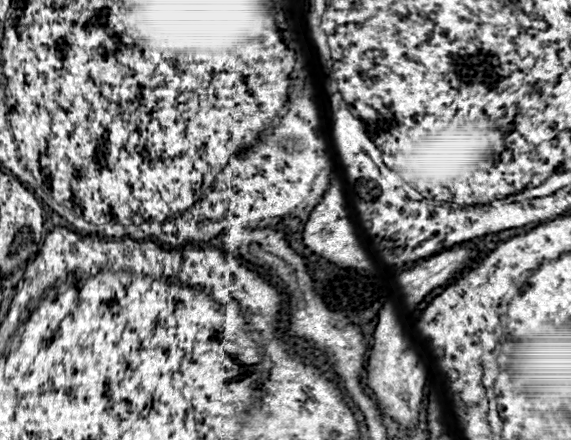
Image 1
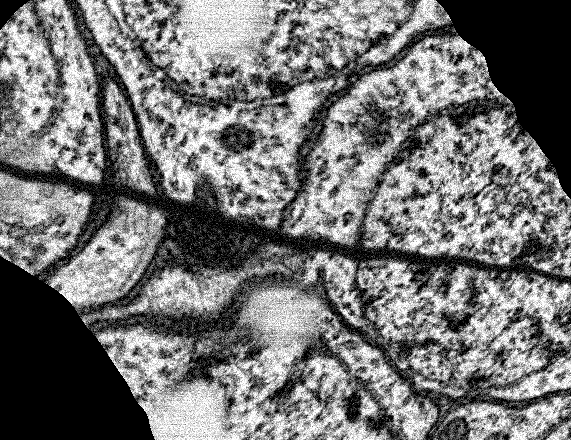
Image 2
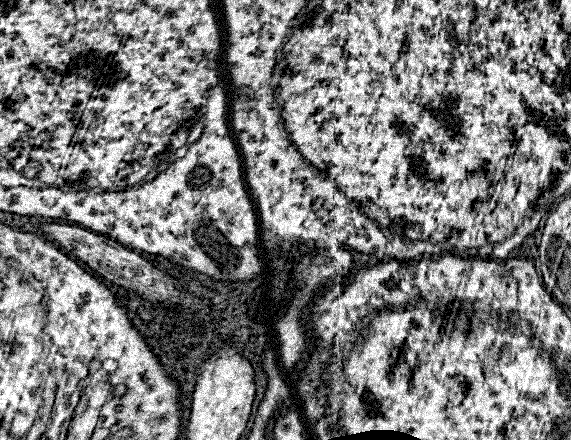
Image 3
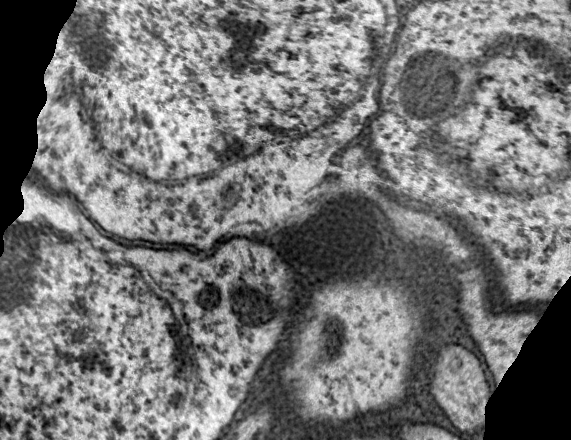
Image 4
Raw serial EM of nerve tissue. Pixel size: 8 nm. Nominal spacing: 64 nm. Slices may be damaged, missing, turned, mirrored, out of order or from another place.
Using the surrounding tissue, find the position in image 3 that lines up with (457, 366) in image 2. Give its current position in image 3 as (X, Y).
(512, 200)

